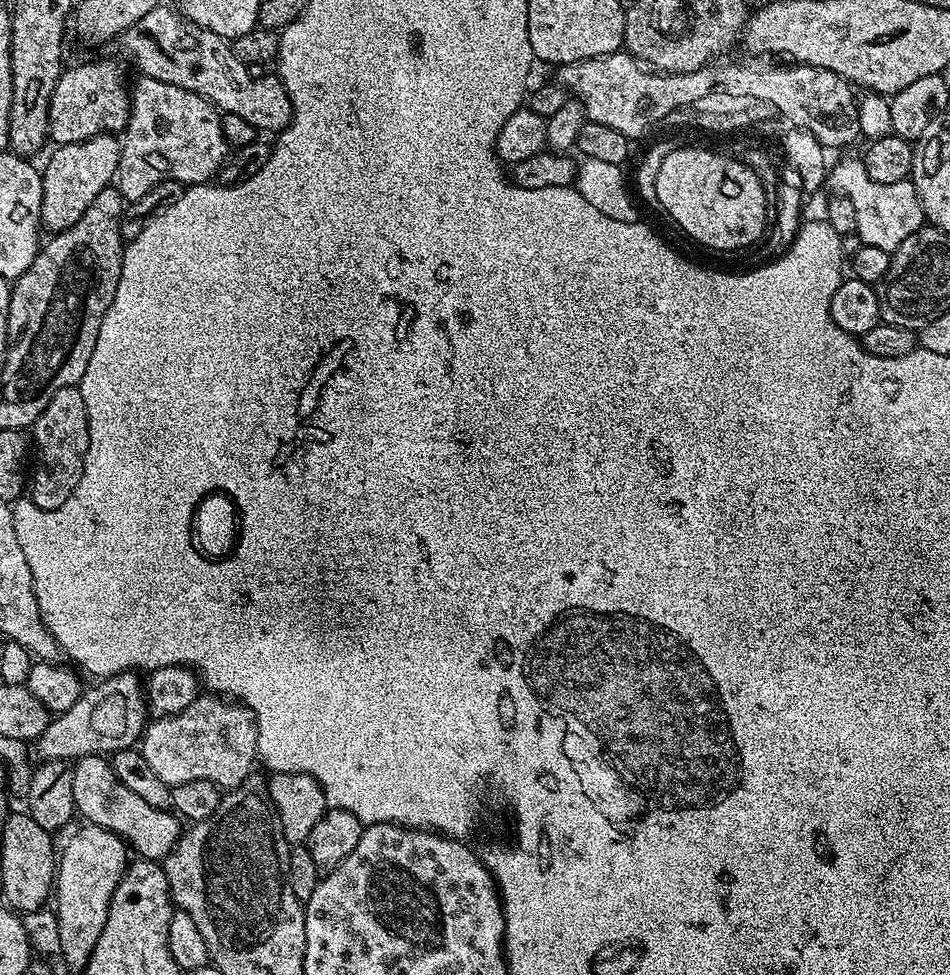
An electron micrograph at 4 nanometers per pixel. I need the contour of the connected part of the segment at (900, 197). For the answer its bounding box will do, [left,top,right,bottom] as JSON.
[831,159,925,253]

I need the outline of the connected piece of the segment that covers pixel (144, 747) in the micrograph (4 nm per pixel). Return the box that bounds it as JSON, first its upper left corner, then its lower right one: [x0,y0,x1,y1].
[138,694,257,790]

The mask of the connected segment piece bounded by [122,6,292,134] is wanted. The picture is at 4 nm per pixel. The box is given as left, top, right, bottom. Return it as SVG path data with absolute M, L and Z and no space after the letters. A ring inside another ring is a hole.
M161 6L150 10L125 30L122 43L124 52L140 67L139 71L150 78L158 78L158 82L166 82L174 86L182 86L182 90L198 92L204 96L221 113L240 115L245 122L250 122L261 133L279 134L292 120L292 103L286 94L286 86L280 81L279 75L251 76L249 65L238 62L234 58L232 46L214 30L206 30L194 22L183 19L175 7Z

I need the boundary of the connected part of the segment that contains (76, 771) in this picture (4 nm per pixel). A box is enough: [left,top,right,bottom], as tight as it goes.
[72,755,181,861]

